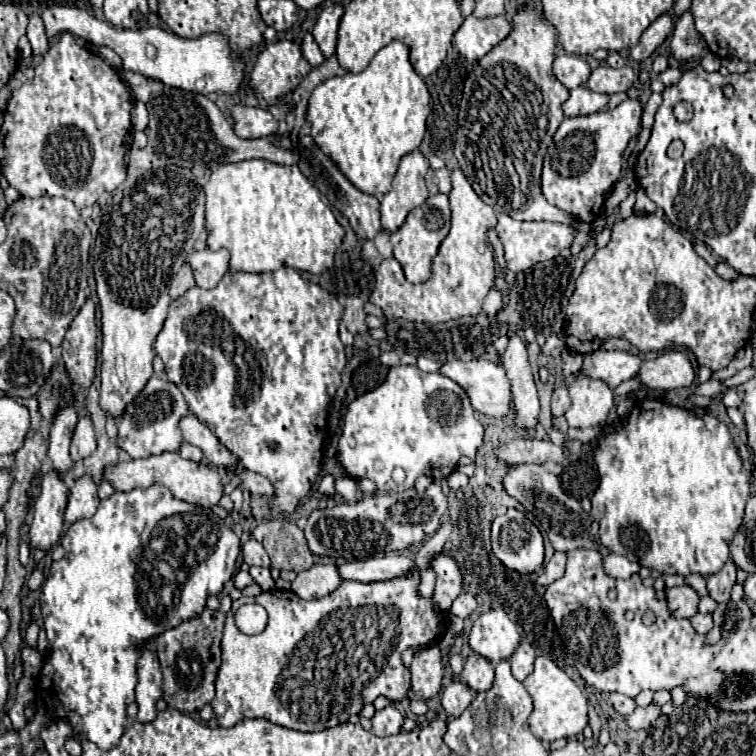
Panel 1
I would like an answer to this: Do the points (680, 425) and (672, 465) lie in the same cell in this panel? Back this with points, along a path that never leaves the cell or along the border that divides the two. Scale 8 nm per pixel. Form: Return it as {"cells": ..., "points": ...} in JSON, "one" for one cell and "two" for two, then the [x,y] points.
{"cells":"one","points":[[680,444]]}

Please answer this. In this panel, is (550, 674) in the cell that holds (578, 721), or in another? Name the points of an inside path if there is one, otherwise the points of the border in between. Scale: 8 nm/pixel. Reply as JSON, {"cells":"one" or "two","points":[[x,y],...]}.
{"cells":"one","points":[[558,699]]}

